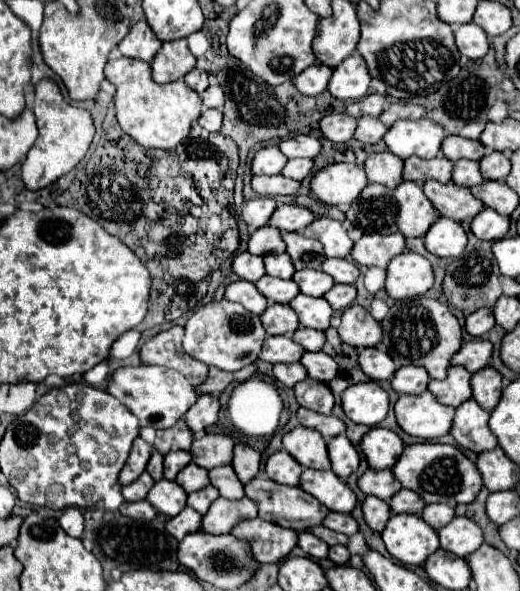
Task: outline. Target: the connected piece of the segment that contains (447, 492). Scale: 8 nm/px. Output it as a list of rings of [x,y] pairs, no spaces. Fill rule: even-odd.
[[[441,443],[407,445],[401,459],[397,459],[391,471],[405,489],[415,491],[425,503],[445,503],[451,507],[459,503],[471,503],[479,493],[479,489],[483,487],[481,473],[477,471],[475,463],[469,461],[453,445],[441,445]]]

